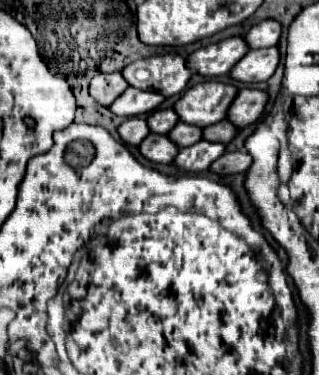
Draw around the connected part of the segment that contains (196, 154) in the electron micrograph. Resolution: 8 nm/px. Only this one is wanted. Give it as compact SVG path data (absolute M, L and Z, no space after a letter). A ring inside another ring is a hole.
M199 141L191 147L183 147L179 151L179 157L175 159L175 165L185 169L185 171L203 171L209 169L213 161L217 161L225 153L223 143L213 143L213 141Z

